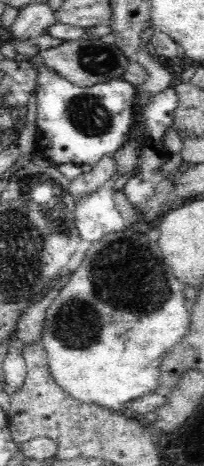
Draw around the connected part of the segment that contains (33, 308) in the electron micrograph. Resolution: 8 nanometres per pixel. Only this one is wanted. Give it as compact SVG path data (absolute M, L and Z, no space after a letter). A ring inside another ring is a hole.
M45 294L25 308L25 312L22 313L21 318L18 320L17 335L26 344L35 344L39 338L42 338L46 310L53 302L53 299L53 296Z

